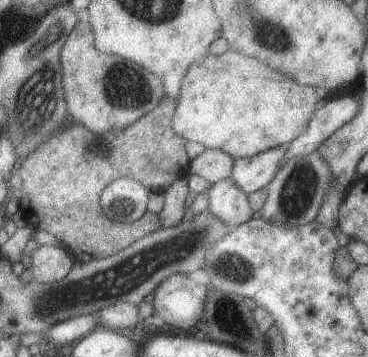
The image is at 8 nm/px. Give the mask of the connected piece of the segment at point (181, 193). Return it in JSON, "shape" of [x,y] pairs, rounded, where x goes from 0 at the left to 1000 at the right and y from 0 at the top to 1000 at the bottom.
{"shape":[[[500,493],[484,501],[478,513],[446,538],[451,571],[435,597],[443,613],[443,630],[473,636],[500,619],[505,574],[516,557],[519,504]]]}

